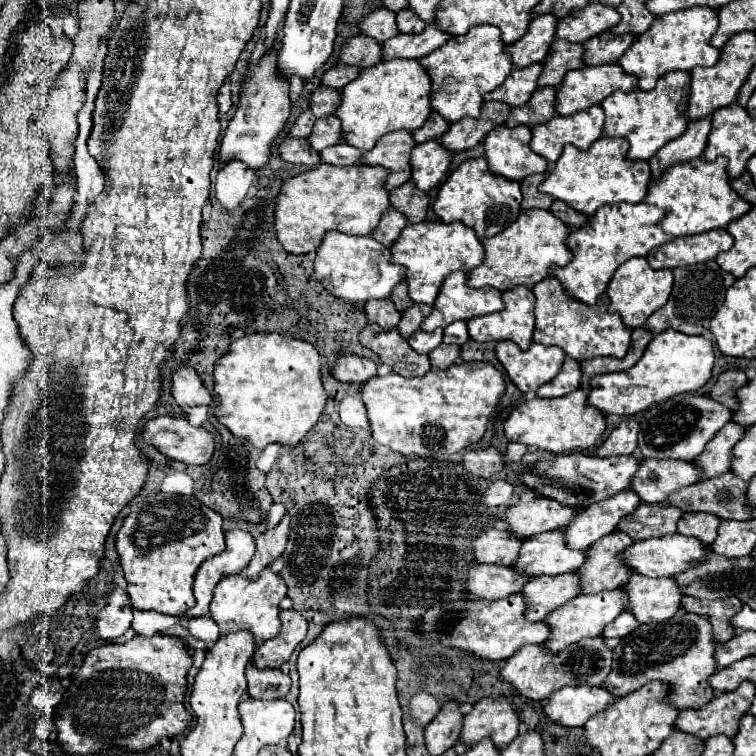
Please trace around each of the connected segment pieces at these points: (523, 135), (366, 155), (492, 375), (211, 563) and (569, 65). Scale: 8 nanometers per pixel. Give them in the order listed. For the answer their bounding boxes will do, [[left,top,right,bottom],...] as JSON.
[[483,126,547,180],[361,130,415,190],[359,362,505,456],[187,530,255,618],[537,40,583,88]]

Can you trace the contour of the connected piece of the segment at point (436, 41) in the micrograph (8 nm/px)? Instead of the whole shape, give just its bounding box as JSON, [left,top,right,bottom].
[383,24,451,60]

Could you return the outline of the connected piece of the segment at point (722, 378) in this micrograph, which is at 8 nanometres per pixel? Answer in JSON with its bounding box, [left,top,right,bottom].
[709,370,747,410]

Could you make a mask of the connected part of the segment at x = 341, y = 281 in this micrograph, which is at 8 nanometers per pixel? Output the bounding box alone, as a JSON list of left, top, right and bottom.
[313,230,405,302]

